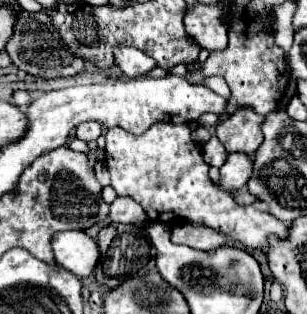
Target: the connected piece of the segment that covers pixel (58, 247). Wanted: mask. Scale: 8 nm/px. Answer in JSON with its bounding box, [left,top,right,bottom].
[52,231,100,279]

